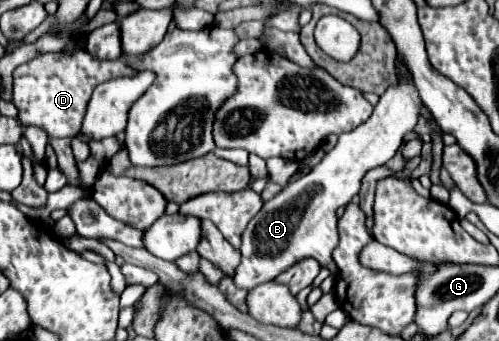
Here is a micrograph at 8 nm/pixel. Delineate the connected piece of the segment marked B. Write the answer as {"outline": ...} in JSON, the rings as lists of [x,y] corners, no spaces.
{"outline":[[[399,69],[397,75],[399,85],[389,87],[379,97],[373,115],[365,123],[361,123],[349,133],[339,135],[337,145],[323,157],[317,167],[311,169],[311,173],[307,173],[295,183],[289,183],[251,219],[251,225],[247,225],[243,233],[241,263],[235,269],[233,277],[233,283],[239,289],[251,291],[255,289],[255,285],[267,283],[303,257],[315,257],[321,265],[329,267],[331,275],[335,275],[337,265],[331,259],[331,253],[339,241],[335,211],[341,205],[347,205],[351,197],[359,193],[361,177],[369,169],[381,167],[395,155],[403,137],[413,129],[419,117],[421,101],[411,77],[403,81]]]}

